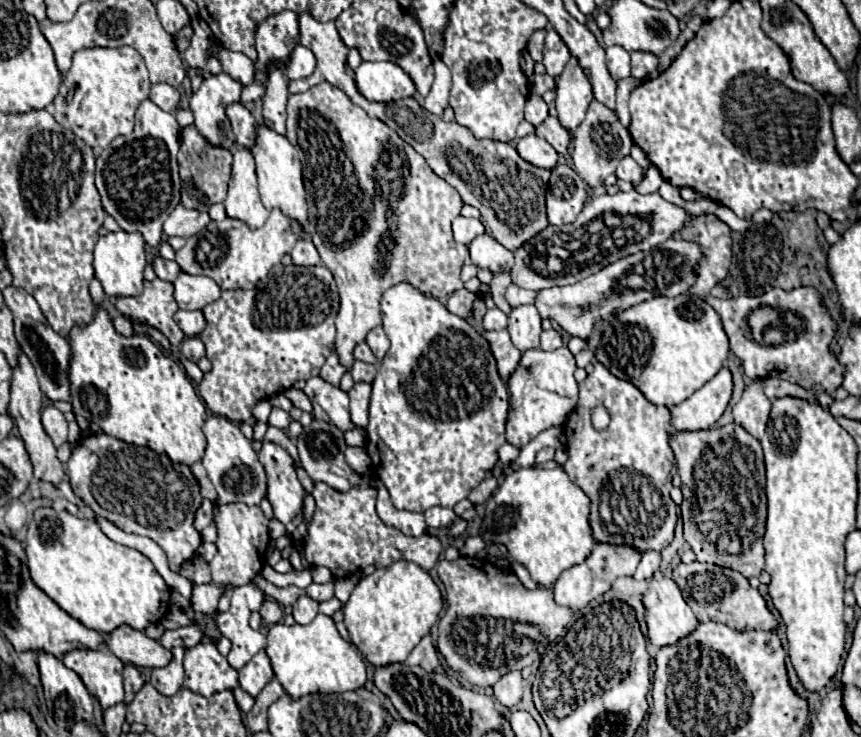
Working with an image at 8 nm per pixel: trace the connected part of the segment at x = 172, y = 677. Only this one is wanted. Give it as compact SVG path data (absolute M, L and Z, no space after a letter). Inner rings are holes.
M171 648L171 662L151 672L151 684L165 696L173 696L183 686L183 652L185 648Z

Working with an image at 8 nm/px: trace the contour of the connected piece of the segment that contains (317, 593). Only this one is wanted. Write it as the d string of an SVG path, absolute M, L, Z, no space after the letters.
M329 582L329 584L311 584L309 588L307 588L307 594L315 600L315 602L323 602L323 600L329 600L329 598L333 598L333 584Z

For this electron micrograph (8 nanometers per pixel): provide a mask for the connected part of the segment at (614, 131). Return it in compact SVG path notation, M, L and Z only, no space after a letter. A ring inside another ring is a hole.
M591 100L587 116L585 116L585 120L581 122L581 126L575 132L573 144L575 144L575 148L573 148L575 172L589 186L599 186L599 184L603 184L603 180L609 174L615 172L621 158L625 158L629 154L629 150L633 146L633 140L631 140L627 128L623 128L623 124L619 122L615 110L607 108L605 104L599 104L599 100Z

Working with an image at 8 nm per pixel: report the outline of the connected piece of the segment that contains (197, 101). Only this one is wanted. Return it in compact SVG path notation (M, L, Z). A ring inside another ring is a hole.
M225 72L203 80L201 88L191 96L191 112L195 116L195 128L205 136L207 142L235 150L235 134L227 120L227 104L239 102L241 84L231 80Z

